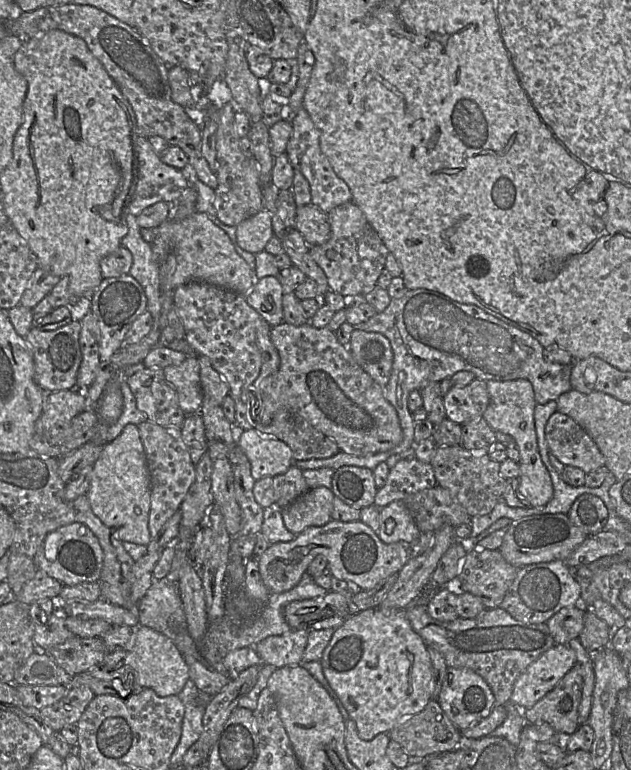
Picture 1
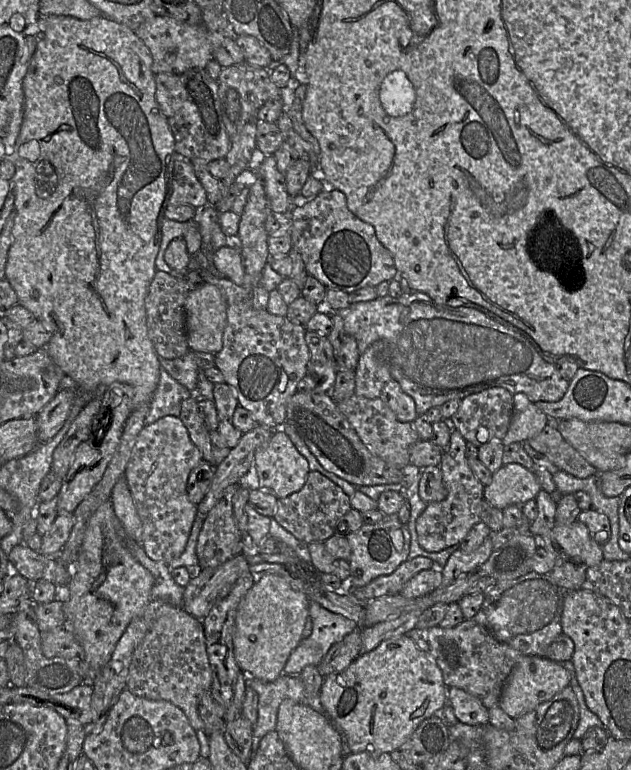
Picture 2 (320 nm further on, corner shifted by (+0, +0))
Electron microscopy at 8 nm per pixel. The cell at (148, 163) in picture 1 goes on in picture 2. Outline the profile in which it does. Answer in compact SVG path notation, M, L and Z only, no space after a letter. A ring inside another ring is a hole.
M175 156L168 206L179 205L191 205L196 209L202 209L208 205L208 200L190 160Z

